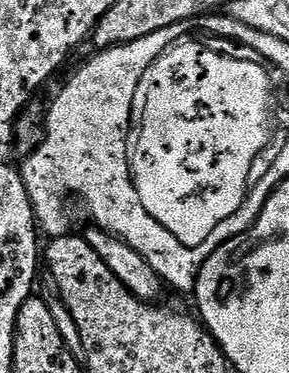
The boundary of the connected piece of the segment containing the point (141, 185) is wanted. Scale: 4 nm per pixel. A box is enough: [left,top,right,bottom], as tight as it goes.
[127,39,271,247]

